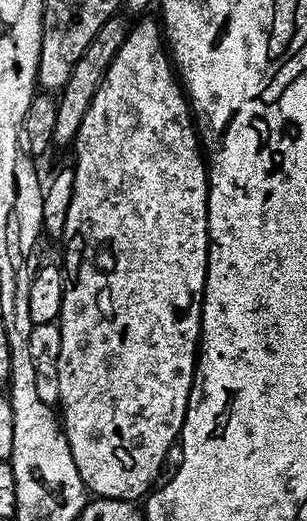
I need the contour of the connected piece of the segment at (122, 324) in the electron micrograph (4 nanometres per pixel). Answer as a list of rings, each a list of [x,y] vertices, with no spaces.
[[[155,18],[153,19],[144,19],[137,27],[135,24],[129,30],[126,41],[122,41],[122,45],[114,57],[110,69],[104,74],[102,81],[98,85],[98,91],[94,93],[94,101],[90,101],[90,109],[86,109],[86,118],[82,120],[82,125],[78,129],[74,140],[74,148],[76,147],[76,163],[74,162],[72,167],[72,172],[74,173],[74,197],[70,197],[70,213],[66,213],[66,225],[62,236],[62,242],[64,242],[64,263],[62,262],[64,296],[62,297],[62,309],[58,320],[58,328],[60,327],[60,352],[56,355],[56,387],[60,390],[60,407],[58,406],[58,411],[62,416],[62,430],[65,437],[68,438],[70,453],[74,457],[74,465],[82,477],[84,486],[93,496],[101,499],[143,500],[149,494],[153,484],[157,482],[155,479],[159,477],[160,470],[164,467],[164,458],[167,457],[168,450],[171,447],[173,450],[177,446],[180,431],[184,427],[184,414],[188,408],[192,379],[196,376],[196,360],[200,341],[200,310],[204,304],[204,282],[208,272],[208,172],[206,170],[206,159],[205,156],[200,156],[200,143],[196,140],[195,129],[192,128],[194,115],[190,110],[190,100],[181,80],[178,78],[177,72],[174,70],[174,64],[169,52],[166,50],[166,40],[162,34],[161,24]]]

